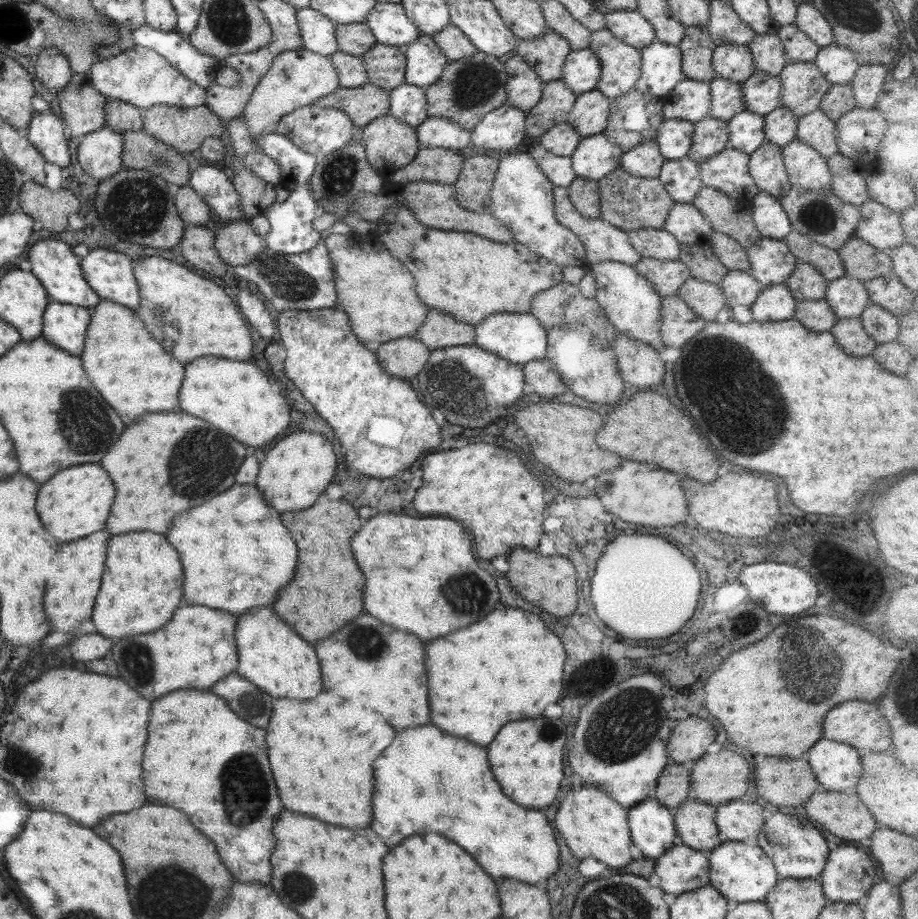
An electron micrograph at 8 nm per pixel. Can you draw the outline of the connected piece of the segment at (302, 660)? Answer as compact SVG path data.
M271 606L251 608L243 616L239 614L235 624L233 640L237 651L236 674L255 684L272 699L313 700L321 692L315 651L273 614Z

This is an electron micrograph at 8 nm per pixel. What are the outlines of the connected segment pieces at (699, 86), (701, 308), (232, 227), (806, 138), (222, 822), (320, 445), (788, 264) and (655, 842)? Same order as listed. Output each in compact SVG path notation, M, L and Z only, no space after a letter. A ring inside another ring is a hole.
M683 78L668 92L663 102L663 118L695 124L708 115L711 106L709 83Z
M687 278L687 281L677 289L677 294L687 307L704 321L713 321L726 303L719 285L713 285L694 279Z
M249 220L235 221L217 229L213 246L231 270L236 266L249 265L266 248L264 237L255 234Z
M819 108L798 117L795 140L809 145L824 159L838 152L835 124Z
M181 689L151 702L147 744L143 752L145 796L153 804L183 810L189 822L215 844L221 862L239 882L269 884L271 880L269 854L275 848L271 824L275 822L277 812L281 812L281 802L277 798L265 750L265 730L239 720L227 708L227 703L209 690Z
M297 432L283 438L263 458L265 460L260 460L255 486L263 494L265 502L277 512L297 512L299 508L309 508L335 474L333 448L323 436L311 432Z
M765 237L753 241L746 254L751 264L748 273L761 288L784 283L797 261L785 243Z
M654 797L642 800L636 806L627 810L627 826L629 827L633 847L640 849L641 854L649 859L656 860L677 842L672 811L663 807Z

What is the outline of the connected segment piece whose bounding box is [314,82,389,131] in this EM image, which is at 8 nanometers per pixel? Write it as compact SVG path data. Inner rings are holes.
M368 82L355 88L338 86L331 94L318 98L314 105L343 111L358 131L374 118L389 114L389 94Z

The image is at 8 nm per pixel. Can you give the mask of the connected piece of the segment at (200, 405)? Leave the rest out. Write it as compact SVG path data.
M214 356L195 358L185 366L177 396L183 412L213 424L243 446L263 446L289 424L289 406L285 398L271 390L269 380L253 364Z

